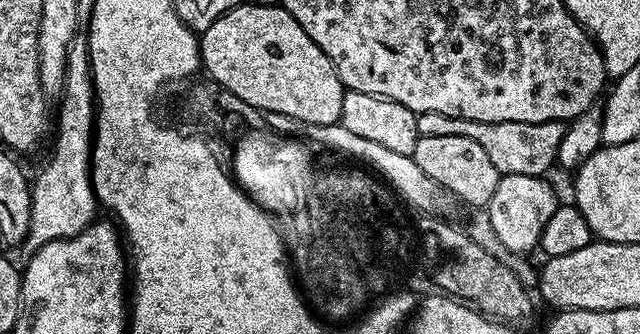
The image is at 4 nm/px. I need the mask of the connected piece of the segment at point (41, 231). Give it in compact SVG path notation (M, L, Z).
M77 34L66 53L64 81L60 99L60 116L55 116L56 148L48 164L37 173L31 184L32 212L30 229L23 246L36 251L55 239L71 239L97 218L98 204L92 188L92 140L96 121L96 90L92 88L92 62L87 34Z

